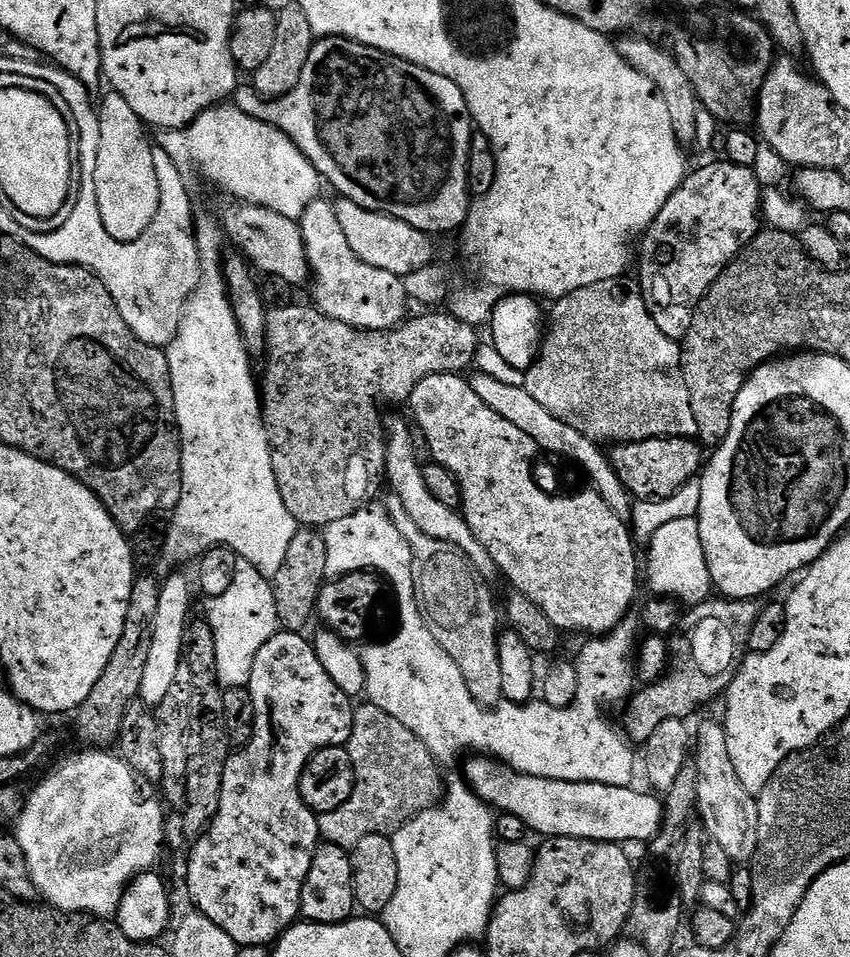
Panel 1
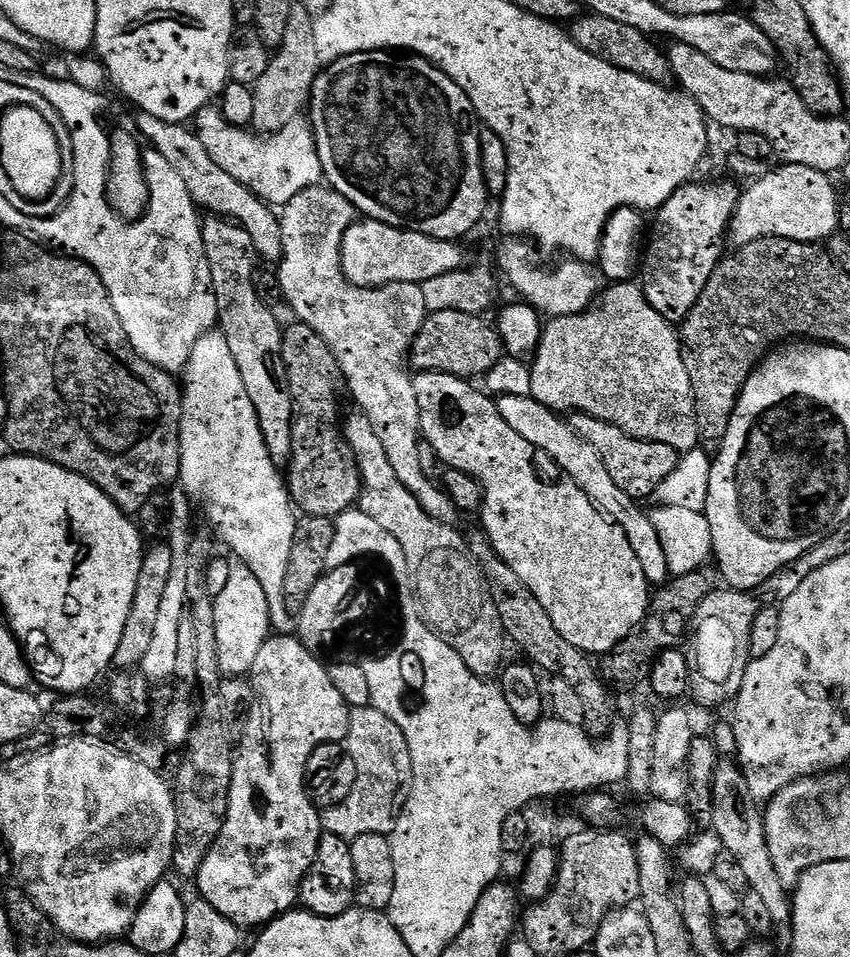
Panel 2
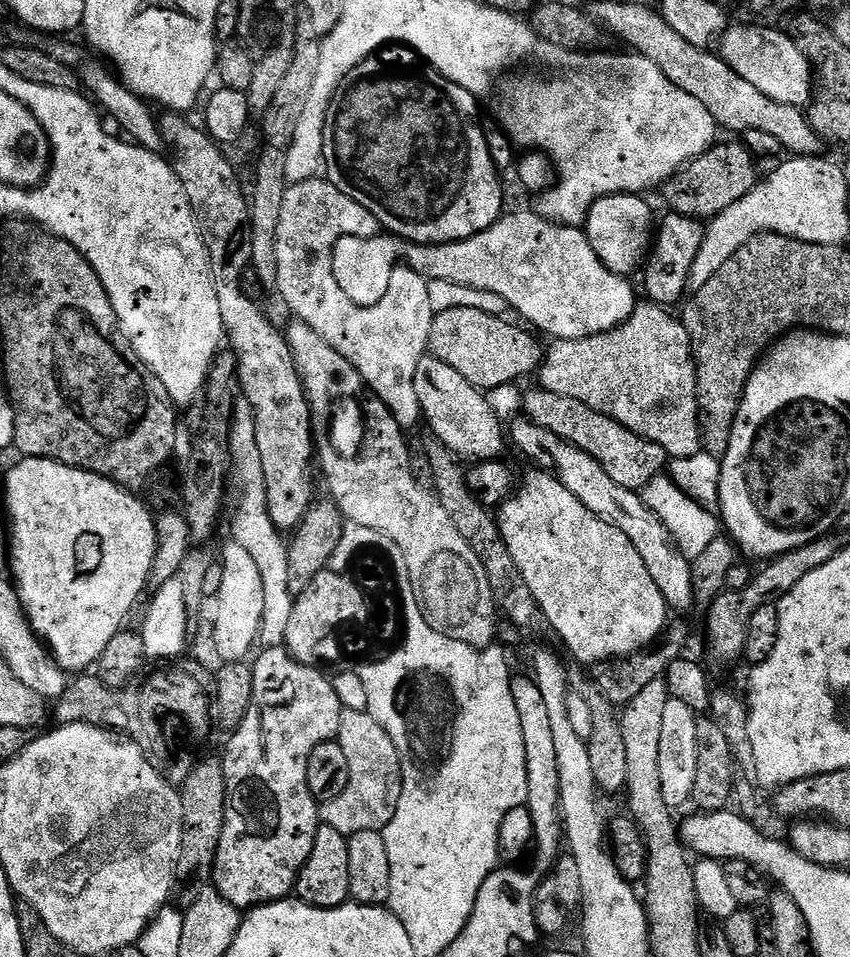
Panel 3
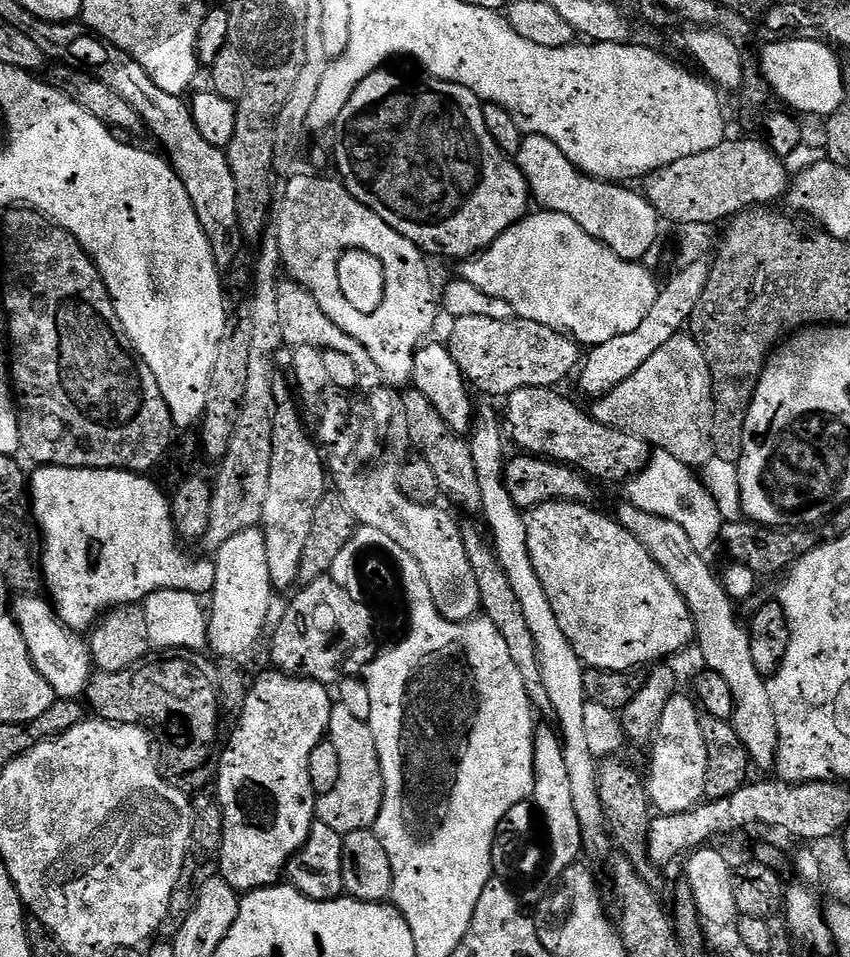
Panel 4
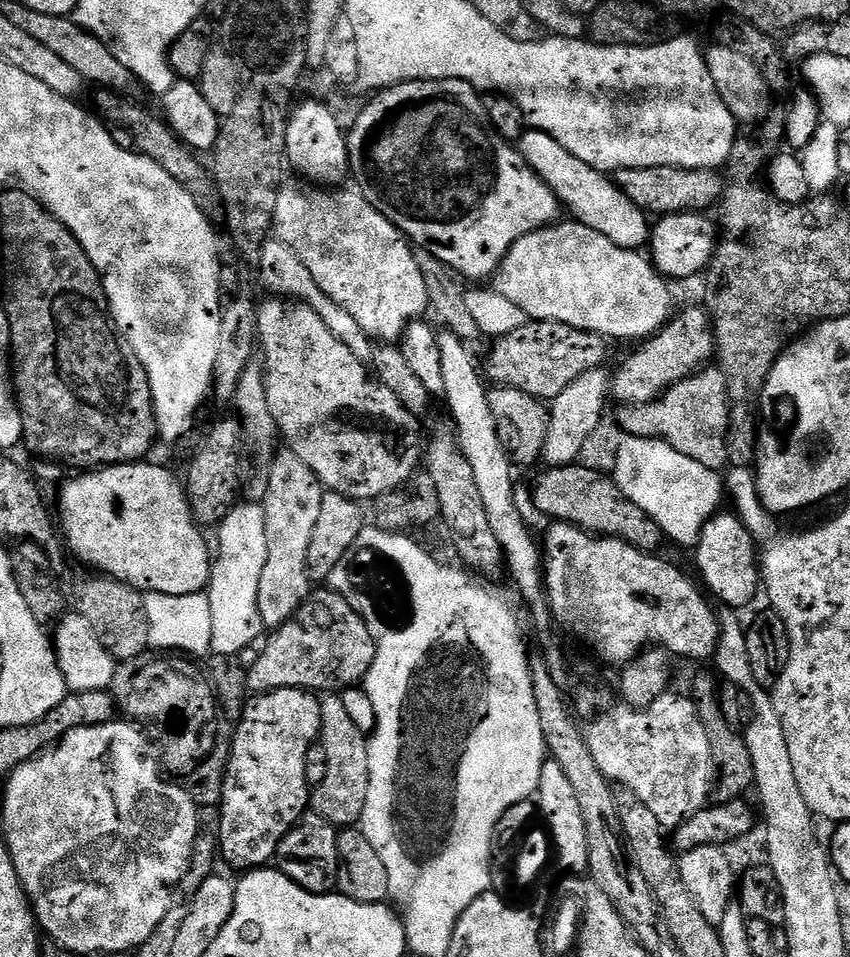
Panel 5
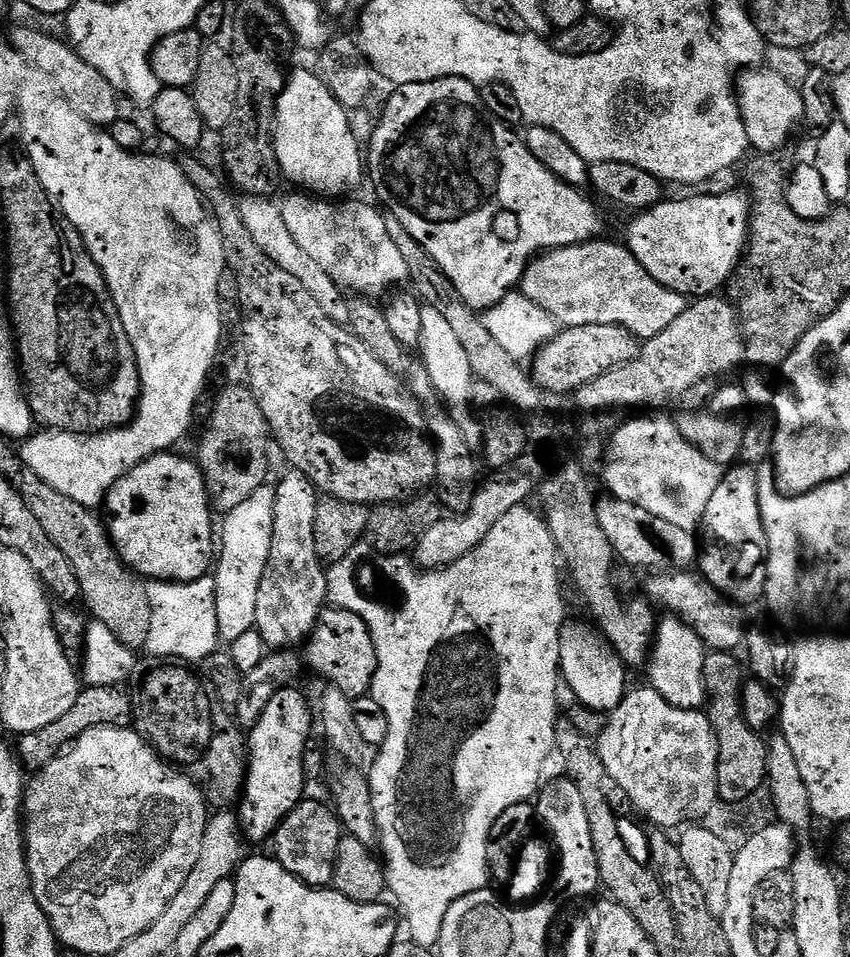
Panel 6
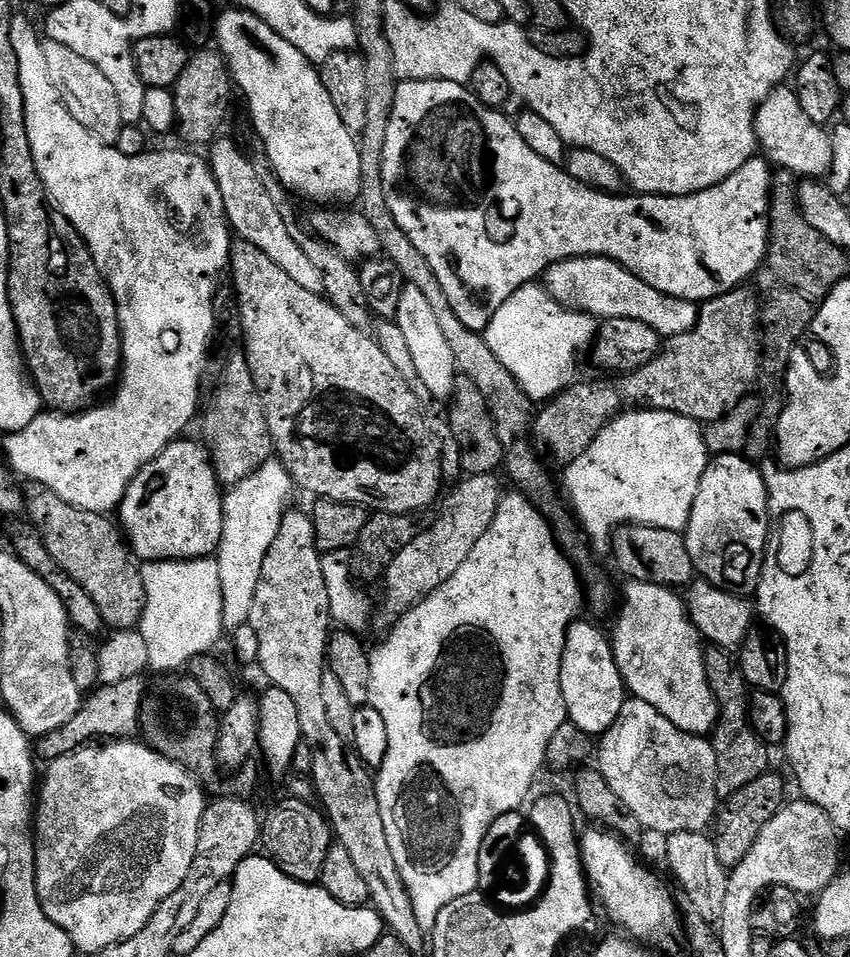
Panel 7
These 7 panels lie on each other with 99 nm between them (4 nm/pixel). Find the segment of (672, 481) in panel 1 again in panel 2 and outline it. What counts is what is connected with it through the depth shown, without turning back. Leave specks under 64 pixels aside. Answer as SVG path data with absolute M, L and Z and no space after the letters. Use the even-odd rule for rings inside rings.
M578 412L571 417L570 423L572 429L583 440L594 446L594 450L598 450L598 458L606 462L606 470L610 470L610 478L614 478L614 486L618 486L618 490L625 492L631 500L647 501L678 466L681 453L670 446L653 440L636 440L630 434L618 430L618 426L610 426L610 422L602 422L602 418L594 418Z

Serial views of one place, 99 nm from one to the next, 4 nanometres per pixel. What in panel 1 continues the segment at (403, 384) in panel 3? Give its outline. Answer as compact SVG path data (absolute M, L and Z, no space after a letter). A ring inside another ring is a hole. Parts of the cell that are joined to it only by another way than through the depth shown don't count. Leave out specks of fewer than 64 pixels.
M315 199L298 223L306 246L312 279L310 289L318 311L338 322L346 322L346 326L365 330L387 330L405 323L410 301L403 279L390 274L390 270L370 266L350 250L350 242L346 242L342 222L338 222L336 206L331 199ZM400 416L394 417L393 420L391 417L387 421L388 453L384 467L387 487L388 484L392 487L391 491L400 499L402 506L406 506L406 514L410 514L414 526L418 526L418 530L422 534L426 534L430 538L438 538L438 542L450 542L454 546L458 546L458 550L462 550L470 558L470 562L474 562L474 566L482 573L485 580L495 581L498 569L494 558L490 558L490 554L482 546L482 542L478 542L478 538L474 538L474 530L470 530L463 515L457 509L442 506L442 502L438 502L438 498L434 498L434 494L430 494L430 490L426 486L423 467L414 458L411 432L409 421L407 424Z

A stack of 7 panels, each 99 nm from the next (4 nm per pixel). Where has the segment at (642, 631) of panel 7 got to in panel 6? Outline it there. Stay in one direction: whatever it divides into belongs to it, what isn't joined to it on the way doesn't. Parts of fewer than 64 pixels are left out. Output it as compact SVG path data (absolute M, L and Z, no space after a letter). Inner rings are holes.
M668 614L665 620L655 625L652 647L648 653L646 669L647 683L675 708L700 710L705 707L704 675L702 666L706 655L706 646L692 628L682 620Z

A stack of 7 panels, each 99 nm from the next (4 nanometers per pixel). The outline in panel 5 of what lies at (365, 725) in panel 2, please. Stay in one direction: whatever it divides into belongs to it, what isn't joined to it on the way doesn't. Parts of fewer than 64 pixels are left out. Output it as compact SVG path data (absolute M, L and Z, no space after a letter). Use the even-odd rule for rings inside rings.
M328 694L320 700L320 739L326 750L326 778L310 792L311 811L317 812L326 822L337 826L352 826L359 821L366 806L366 794L370 786L370 762L368 761L368 740L353 720L346 714L340 696Z

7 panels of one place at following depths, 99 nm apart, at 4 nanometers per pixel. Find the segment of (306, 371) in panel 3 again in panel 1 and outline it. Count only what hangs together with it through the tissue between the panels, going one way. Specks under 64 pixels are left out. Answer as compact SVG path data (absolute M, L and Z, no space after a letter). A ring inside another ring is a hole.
M395 494L389 495L386 509L413 551L414 594L420 617L430 634L434 634L438 646L442 646L442 650L454 658L458 670L462 670L466 690L484 707L495 709L502 700L502 662L498 662L502 620L498 615L498 600L496 604L492 597L493 585L458 546L422 534Z

